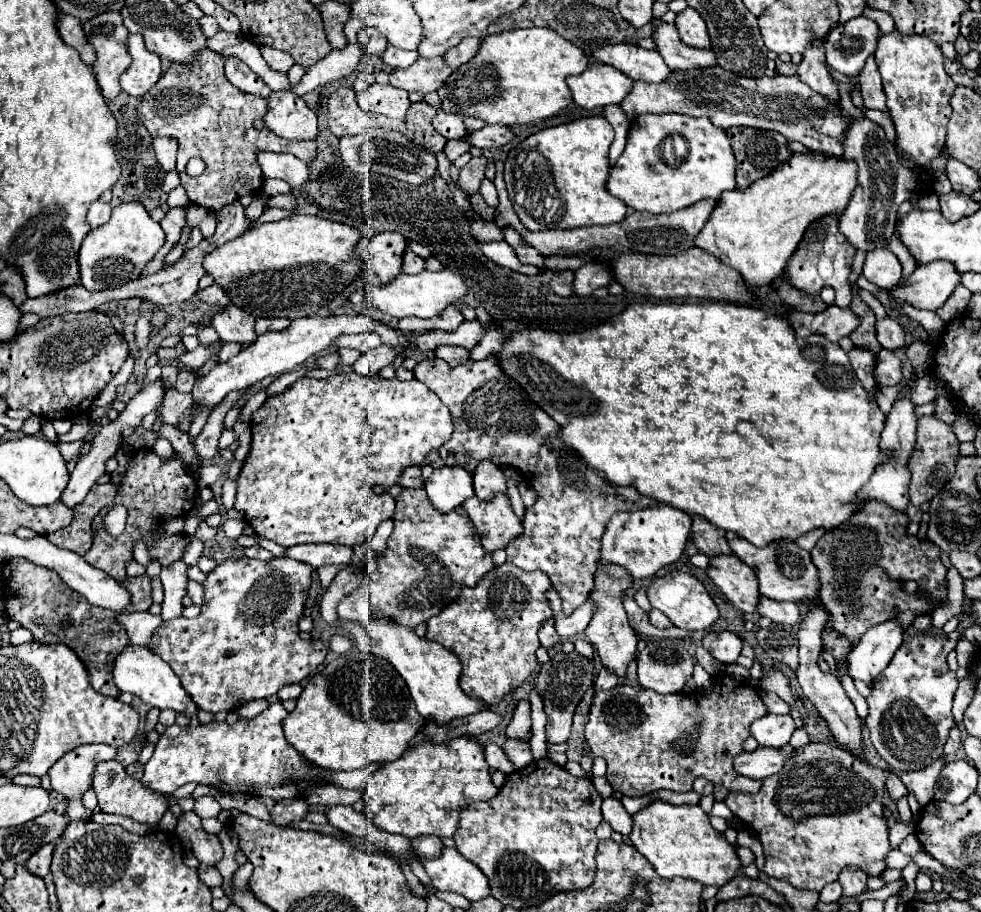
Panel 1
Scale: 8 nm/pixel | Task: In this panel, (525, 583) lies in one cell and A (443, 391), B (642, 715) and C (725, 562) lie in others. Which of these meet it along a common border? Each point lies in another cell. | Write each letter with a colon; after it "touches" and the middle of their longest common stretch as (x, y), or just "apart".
A: touches (531, 571)
B: apart
C: apart

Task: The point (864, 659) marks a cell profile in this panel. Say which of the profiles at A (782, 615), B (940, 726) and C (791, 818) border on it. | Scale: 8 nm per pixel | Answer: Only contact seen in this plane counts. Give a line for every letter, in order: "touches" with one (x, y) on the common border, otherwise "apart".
A: apart
B: touches (889, 661)
C: apart

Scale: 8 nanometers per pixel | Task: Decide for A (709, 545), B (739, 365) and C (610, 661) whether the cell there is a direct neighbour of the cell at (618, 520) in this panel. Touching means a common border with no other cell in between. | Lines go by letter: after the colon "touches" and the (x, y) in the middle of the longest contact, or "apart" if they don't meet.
A: touches (691, 525)
B: touches (676, 507)
C: touches (628, 576)

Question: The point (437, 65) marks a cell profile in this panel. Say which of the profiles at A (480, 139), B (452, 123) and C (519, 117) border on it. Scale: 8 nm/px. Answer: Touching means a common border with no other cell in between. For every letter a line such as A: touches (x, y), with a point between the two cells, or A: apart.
A: apart
B: apart
C: touches (444, 80)

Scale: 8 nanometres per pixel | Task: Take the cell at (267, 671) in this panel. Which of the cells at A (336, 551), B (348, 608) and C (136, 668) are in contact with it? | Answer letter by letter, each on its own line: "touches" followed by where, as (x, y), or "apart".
A: touches (300, 561)
B: apart
C: touches (175, 674)

